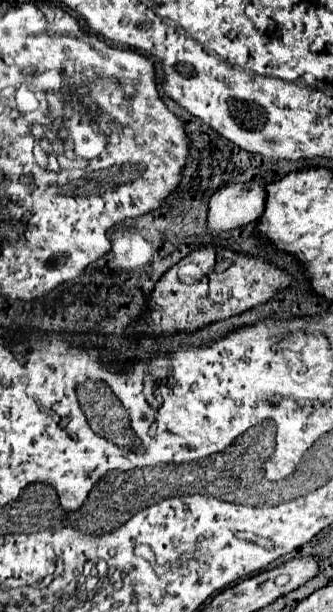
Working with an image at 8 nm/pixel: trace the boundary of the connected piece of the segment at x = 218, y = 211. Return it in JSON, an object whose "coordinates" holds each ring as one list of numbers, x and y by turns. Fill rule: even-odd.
{"coordinates":[[229,184,217,190,209,202,207,232,223,234,255,222,263,214,265,192,259,184]]}

